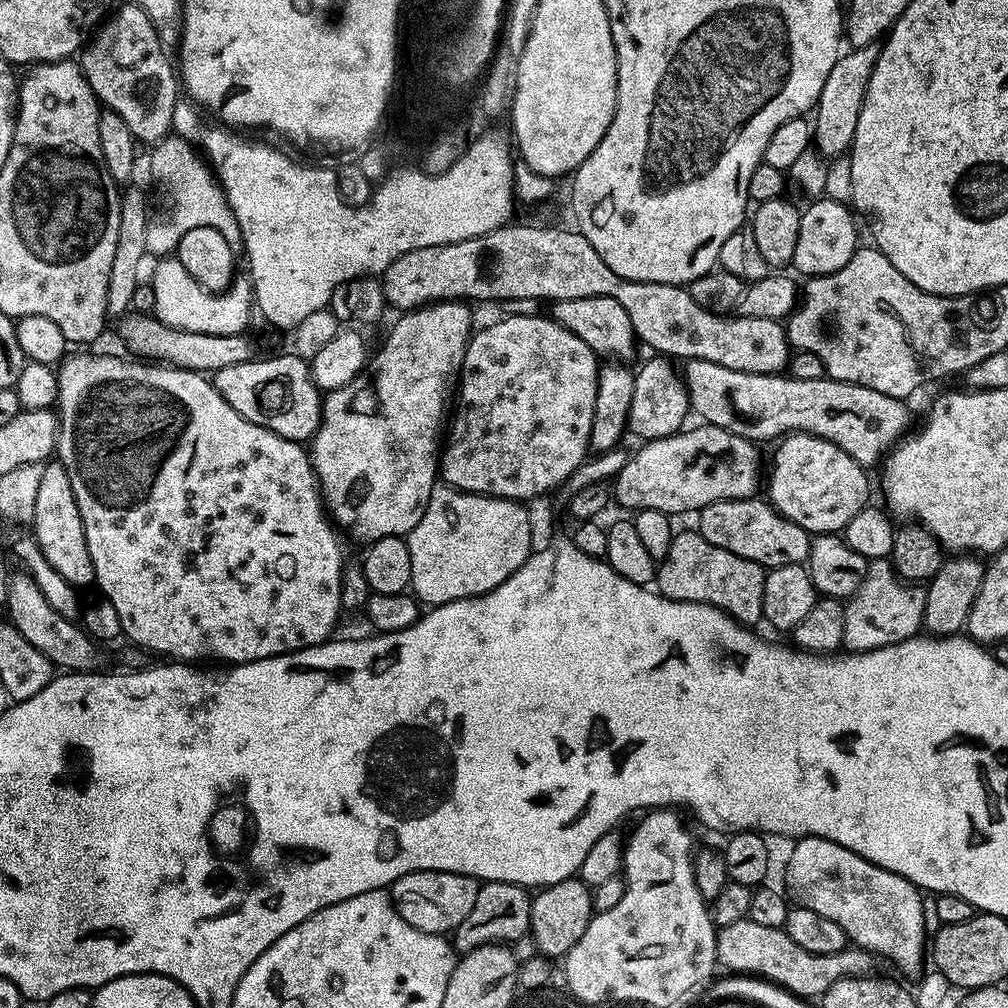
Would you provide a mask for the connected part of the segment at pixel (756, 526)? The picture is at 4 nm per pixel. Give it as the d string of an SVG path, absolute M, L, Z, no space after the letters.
M760 498L723 500L701 508L698 513L698 519L700 519L698 531L700 535L706 538L706 542L710 542L714 546L722 546L722 550L730 550L730 554L738 554L738 558L750 558L750 562L758 562L766 570L778 566L804 564L812 545L809 532L802 526L798 526L794 521L784 519L772 507L771 503L761 500Z

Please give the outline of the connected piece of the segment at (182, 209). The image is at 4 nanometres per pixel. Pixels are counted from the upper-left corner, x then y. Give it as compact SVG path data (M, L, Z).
M170 134L162 139L159 144L152 149L150 158L150 168L155 178L160 182L163 190L168 196L170 206L167 208L166 214L158 217L156 215L149 221L146 234L146 246L149 255L156 258L164 258L175 253L176 247L182 238L182 234L190 230L209 229L221 232L226 237L233 251L238 254L244 249L244 239L242 238L241 227L237 224L233 211L230 210L229 202L225 198L224 189L221 187L219 180L215 178L215 173L211 165L197 152L194 152L193 143L185 138Z

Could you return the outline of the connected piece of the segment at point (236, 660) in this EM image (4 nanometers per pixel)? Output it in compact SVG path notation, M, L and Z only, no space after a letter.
M80 350L77 356L69 355L67 359L59 365L56 381L58 390L56 391L56 403L54 411L58 417L58 427L56 429L56 450L55 459L65 468L69 475L70 486L76 495L78 510L81 511L82 522L84 523L86 547L90 552L90 559L93 562L93 574L95 576L95 587L100 587L103 599L108 600L118 610L121 633L129 636L131 643L145 653L157 652L160 658L171 658L176 662L204 662L204 659L212 660L208 662L227 662L233 664L249 664L262 658L271 656L281 656L287 652L297 652L303 648L309 648L315 644L322 644L333 635L332 627L336 624L336 619L340 616L342 609L342 597L344 595L344 544L340 541L341 533L337 525L326 515L323 499L320 495L320 485L316 479L316 472L312 468L312 457L309 449L303 443L295 440L287 440L238 414L222 394L218 394L215 383L207 375L190 372L187 368L174 368L171 366L155 366L150 362L137 362L135 359L123 360L120 356L91 356L88 350Z

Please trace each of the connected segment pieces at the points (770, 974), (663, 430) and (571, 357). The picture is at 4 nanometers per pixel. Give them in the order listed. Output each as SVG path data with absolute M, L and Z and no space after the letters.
M743 920L734 922L731 926L719 929L716 934L716 959L721 969L727 970L732 974L747 974L752 977L761 977L779 985L789 992L795 993L801 998L823 997L827 988L834 986L834 982L845 980L851 976L871 976L877 970L877 957L864 948L849 946L838 954L810 954L810 950L802 950L794 938L790 938L783 928L771 928L770 926L758 926L758 922L753 920Z
M659 354L651 358L653 360L646 361L640 369L635 369L634 398L630 398L628 415L628 432L641 436L639 439L644 442L674 435L685 427L684 419L690 416L688 392L677 365Z
M547 315L544 316L504 316L501 320L496 320L493 324L488 324L485 328L477 327L473 331L468 345L466 346L466 354L464 355L464 364L460 367L460 379L458 381L458 404L460 400L460 409L455 409L454 419L451 421L450 427L446 432L446 439L442 444L442 451L438 457L438 472L442 477L443 483L447 484L449 488L457 488L460 492L473 492L479 496L497 496L503 500L518 500L521 502L529 502L535 496L544 496L555 493L560 484L566 482L570 478L570 474L573 474L574 470L583 464L586 457L590 452L590 441L592 438L592 423L594 422L594 402L596 401L596 387L598 386L598 374L600 368L598 367L598 357L596 353L590 350L590 346L586 346L586 342L582 342L582 338L578 338L573 334L570 329L564 328L561 324L557 324L555 320L549 318Z

